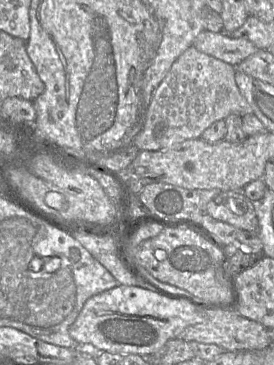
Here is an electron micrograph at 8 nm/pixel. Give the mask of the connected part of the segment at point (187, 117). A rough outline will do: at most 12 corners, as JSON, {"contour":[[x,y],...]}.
{"contour":[[189,47],[132,144],[166,149],[252,109],[235,66]]}

